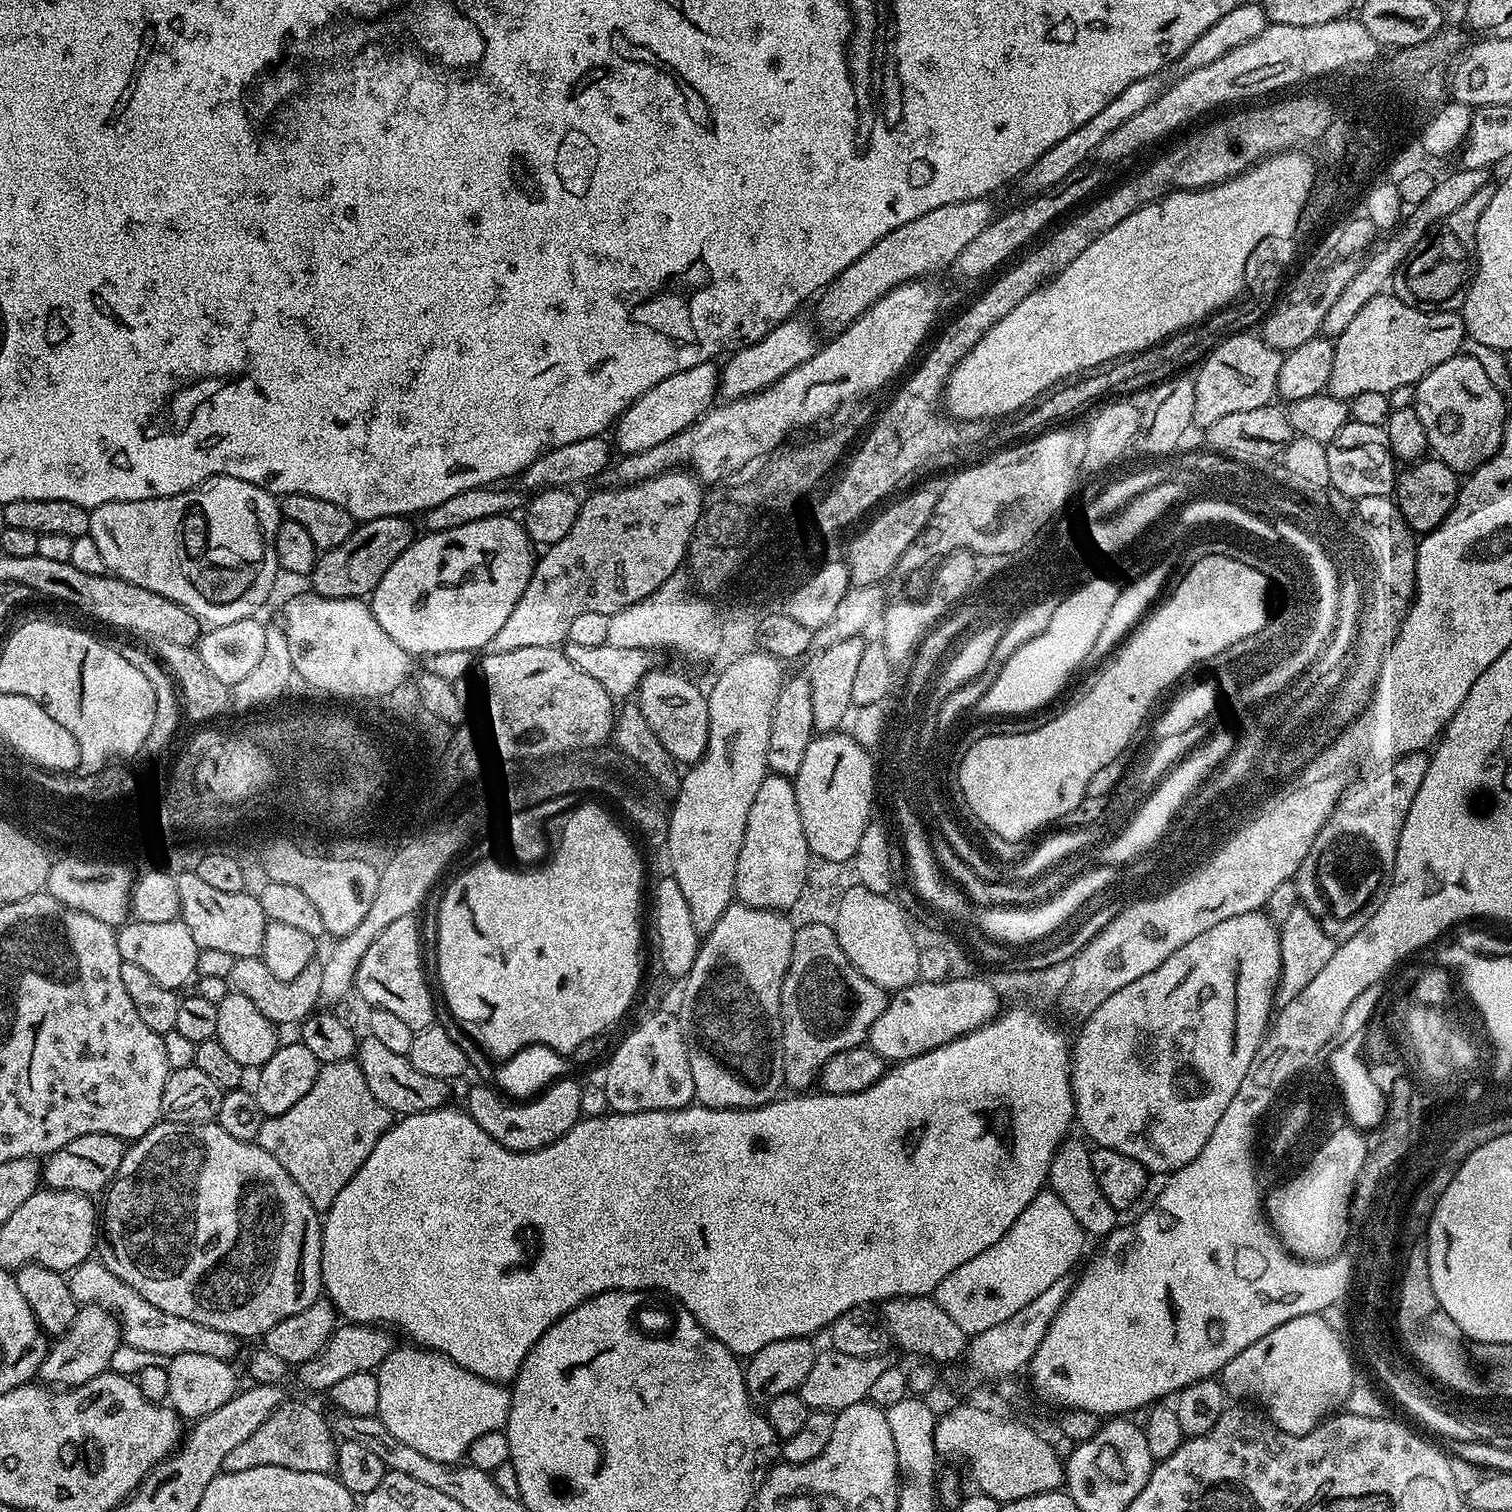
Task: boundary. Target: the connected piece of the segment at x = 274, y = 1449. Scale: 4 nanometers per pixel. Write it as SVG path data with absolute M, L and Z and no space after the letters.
M285 1402L276 1408L250 1438L231 1453L226 1454L223 1471L254 1470L254 1466L282 1466L286 1470L299 1472L331 1473L336 1467L337 1437L329 1421L324 1421L320 1412L315 1412L308 1404Z

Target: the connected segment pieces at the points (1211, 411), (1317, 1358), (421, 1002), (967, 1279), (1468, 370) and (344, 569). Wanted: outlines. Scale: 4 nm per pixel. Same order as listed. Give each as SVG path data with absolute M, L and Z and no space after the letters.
M1233 334L1220 341L1207 356L1204 357L1195 373L1194 379L1194 406L1192 407L1192 423L1200 430L1206 430L1218 418L1226 418L1226 414L1238 414L1238 410L1258 410L1258 406L1266 406L1273 403L1277 395L1276 383L1278 382L1278 370L1282 370L1284 356L1276 349L1272 349L1259 335L1244 336L1245 334Z
M1320 1314L1290 1318L1290 1322L1282 1322L1282 1326L1270 1330L1266 1338L1258 1338L1254 1346L1246 1346L1246 1350L1242 1350L1238 1358L1234 1358L1224 1367L1222 1383L1225 1393L1229 1397L1237 1396L1240 1399L1237 1401L1240 1402L1261 1404L1256 1406L1262 1409L1263 1415L1286 1434L1306 1434L1337 1410L1343 1409L1348 1403L1348 1395L1352 1393L1349 1377L1354 1370L1352 1366L1346 1365L1348 1348L1340 1339L1341 1333L1335 1332Z
M415 915L399 918L396 922L390 923L378 938L374 938L370 950L362 954L362 962L356 971L354 985L355 995L360 995L368 1006L390 1010L390 1014L402 1018L402 1022L406 1022L406 1026L410 1026L413 1032L422 1030L434 1022L432 996L428 993L428 980L424 977L424 960L420 957L420 928L416 925L416 919Z
M1050 1190L1039 1192L1034 1202L1030 1202L1030 1206L1026 1206L1026 1210L1022 1210L1022 1214L1014 1218L1014 1226L1006 1230L1002 1239L994 1242L994 1246L982 1250L978 1258L970 1258L970 1262L958 1266L958 1270L946 1274L946 1278L938 1282L934 1293L936 1304L942 1306L942 1310L950 1314L950 1318L954 1318L954 1322L958 1322L958 1326L962 1326L964 1332L975 1334L982 1330L990 1330L990 1326L998 1326L998 1322L1006 1322L1006 1318L1018 1314L1022 1306L1034 1302L1034 1298L1050 1290L1054 1282L1065 1279L1069 1275L1068 1271L1076 1263L1081 1263L1084 1240L1086 1241L1086 1233L1082 1226L1078 1226L1078 1218L1070 1214L1066 1202L1062 1202L1058 1194Z
M1461 354L1442 362L1442 366L1434 366L1434 370L1414 386L1414 407L1418 421L1422 422L1431 455L1457 474L1471 474L1475 468L1494 458L1504 437L1504 422L1510 416L1504 405L1504 396L1505 393L1490 382L1486 370L1482 370L1482 365L1474 358Z
M383 516L353 527L350 538L346 538L342 546L334 546L317 555L310 573L311 591L326 598L354 600L371 597L378 582L382 582L382 574L386 574L386 570L390 570L390 566L394 566L396 559L412 544L412 522L407 516Z

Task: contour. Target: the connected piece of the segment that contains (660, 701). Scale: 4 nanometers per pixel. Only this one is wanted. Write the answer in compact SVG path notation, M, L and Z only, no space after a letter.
M653 668L645 673L636 691L640 713L658 740L678 764L691 766L704 757L708 745L708 702L690 681L668 670Z

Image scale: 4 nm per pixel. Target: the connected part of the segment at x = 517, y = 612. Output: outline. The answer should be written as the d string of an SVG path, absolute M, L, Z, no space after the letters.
M673 470L640 484L608 486L605 492L596 492L588 501L585 499L570 532L561 541L543 549L522 598L518 598L518 606L510 610L510 618L506 618L502 630L490 638L487 651L506 654L526 646L555 648L568 640L570 622L574 622L578 614L609 617L654 594L668 578L681 571L680 563L684 555L689 555L691 535L705 500L700 488L701 481L691 471Z

